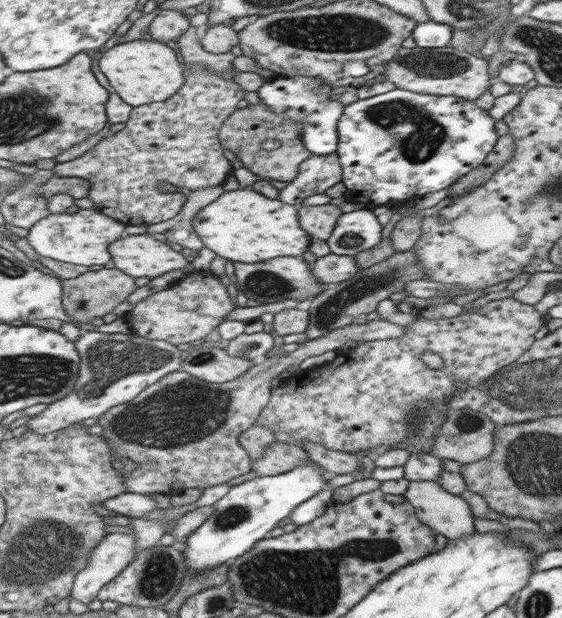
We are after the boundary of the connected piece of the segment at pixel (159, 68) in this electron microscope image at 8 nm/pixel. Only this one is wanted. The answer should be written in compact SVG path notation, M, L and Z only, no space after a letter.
M139 39L117 43L107 53L103 53L99 60L99 69L111 81L114 90L135 108L166 100L186 83L186 79L181 77L181 67L175 59L175 53L157 40Z

